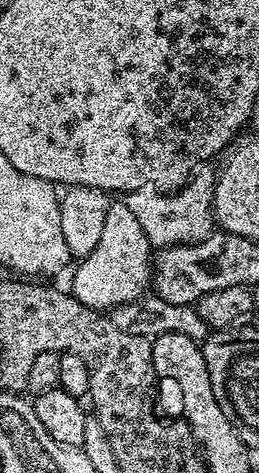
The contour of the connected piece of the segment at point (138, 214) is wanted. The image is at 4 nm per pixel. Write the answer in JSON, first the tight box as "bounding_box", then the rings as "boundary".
{"bounding_box":[125,169,215,248],"boundary":[[[198,169],[191,174],[183,187],[169,193],[151,193],[149,190],[127,191],[125,203],[133,216],[140,221],[144,236],[151,248],[175,247],[181,243],[199,243],[215,230],[214,218],[214,180],[215,172]]]}

